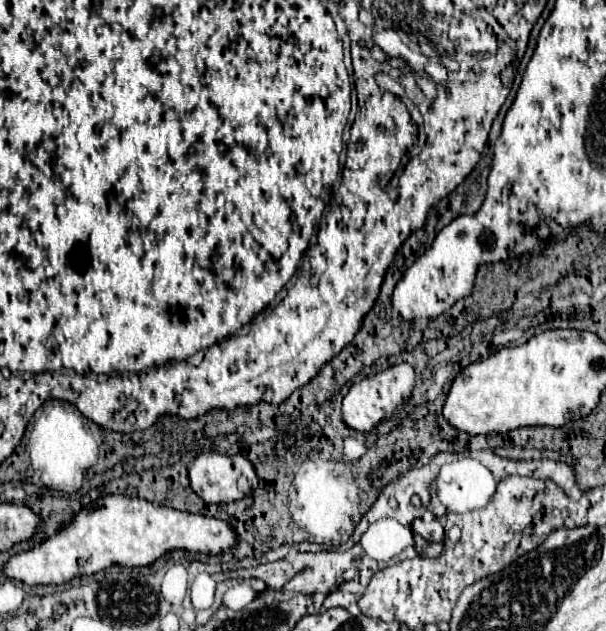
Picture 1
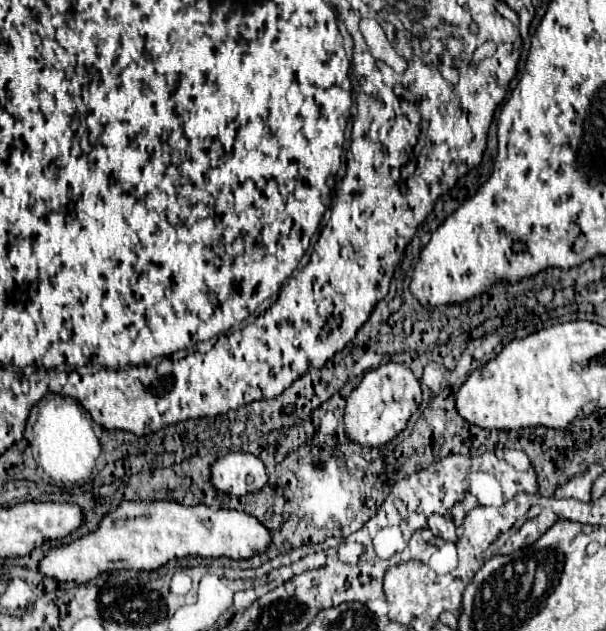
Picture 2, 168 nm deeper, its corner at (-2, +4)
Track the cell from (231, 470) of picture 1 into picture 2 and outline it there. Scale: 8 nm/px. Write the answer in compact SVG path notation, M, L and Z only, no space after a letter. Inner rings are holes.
M231 452L211 464L211 482L217 490L235 496L259 492L267 484L265 464L253 454Z

